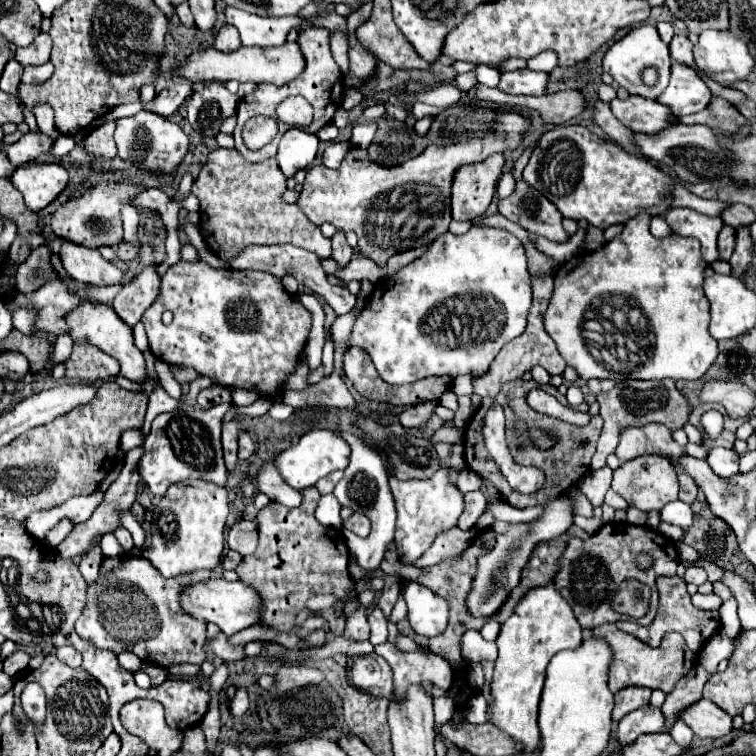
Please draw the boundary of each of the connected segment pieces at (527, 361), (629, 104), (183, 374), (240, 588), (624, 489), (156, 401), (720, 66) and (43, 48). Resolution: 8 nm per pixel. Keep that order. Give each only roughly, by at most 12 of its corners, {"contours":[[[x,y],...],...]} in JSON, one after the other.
{"contours":[[[532,276],[532,308],[520,338],[502,348],[474,394],[494,398],[534,366],[550,376],[564,358],[542,322],[552,276]],[[642,96],[614,98],[612,114],[632,132],[672,126],[672,114]],[[172,368],[174,378],[184,384],[200,374],[192,368]],[[224,578],[184,588],[190,616],[226,636],[254,626],[262,600],[254,588]],[[640,456],[614,470],[612,488],[638,510],[678,498],[666,458]],[[156,378],[156,390],[150,396],[142,434],[148,436],[152,420],[158,414],[178,408]],[[704,30],[694,62],[722,86],[754,68],[746,42]],[[40,32],[14,58],[22,68],[40,66],[50,58],[50,36]]]}

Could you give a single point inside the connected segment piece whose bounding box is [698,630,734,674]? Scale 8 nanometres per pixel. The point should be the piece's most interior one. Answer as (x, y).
(719, 647)

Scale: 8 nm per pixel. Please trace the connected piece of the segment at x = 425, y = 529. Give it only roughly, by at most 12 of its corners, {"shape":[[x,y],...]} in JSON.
{"shape":[[464,448],[426,480],[390,478],[402,562],[420,558],[438,532],[456,526],[464,494],[450,470]]}

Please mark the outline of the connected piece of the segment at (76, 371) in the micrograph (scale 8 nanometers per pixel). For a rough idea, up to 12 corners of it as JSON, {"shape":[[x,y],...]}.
{"shape":[[86,340],[74,342],[66,378],[94,384],[118,376],[120,366]]}

